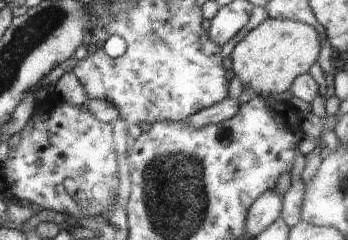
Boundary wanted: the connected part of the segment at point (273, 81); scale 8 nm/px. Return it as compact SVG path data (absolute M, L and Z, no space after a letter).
M266 19L233 48L227 61L244 87L251 88L259 97L279 95L291 88L297 76L309 73L313 63L320 62L318 32L307 23Z

